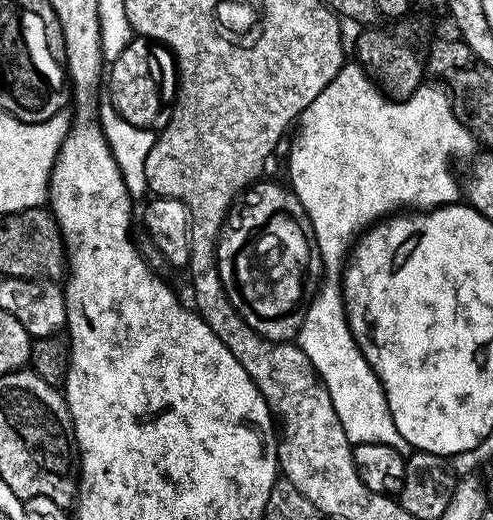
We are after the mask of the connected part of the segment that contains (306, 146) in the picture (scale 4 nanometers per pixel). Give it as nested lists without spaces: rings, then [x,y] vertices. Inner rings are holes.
[[[347,61],[332,84],[328,84],[328,88],[324,88],[324,92],[320,92],[320,96],[316,96],[302,117],[297,119],[298,135],[290,146],[288,185],[308,216],[315,247],[322,253],[324,271],[324,281],[319,285],[318,294],[304,316],[296,344],[304,356],[308,356],[312,368],[322,377],[322,382],[328,388],[328,396],[332,396],[332,408],[336,408],[336,416],[340,416],[340,424],[351,443],[388,444],[388,448],[396,448],[396,452],[404,456],[411,453],[412,447],[408,440],[404,440],[404,436],[400,436],[400,432],[396,432],[384,388],[368,360],[364,360],[364,352],[360,352],[351,331],[346,334],[346,350],[342,350],[338,316],[346,314],[341,283],[344,267],[354,243],[365,231],[375,222],[381,222],[407,208],[421,212],[433,210],[436,206],[453,206],[459,201],[460,178],[458,182],[454,175],[454,158],[469,159],[475,153],[476,139],[470,129],[455,116],[454,103],[449,93],[434,86],[424,84],[412,96],[391,100],[371,82],[357,61]]]

